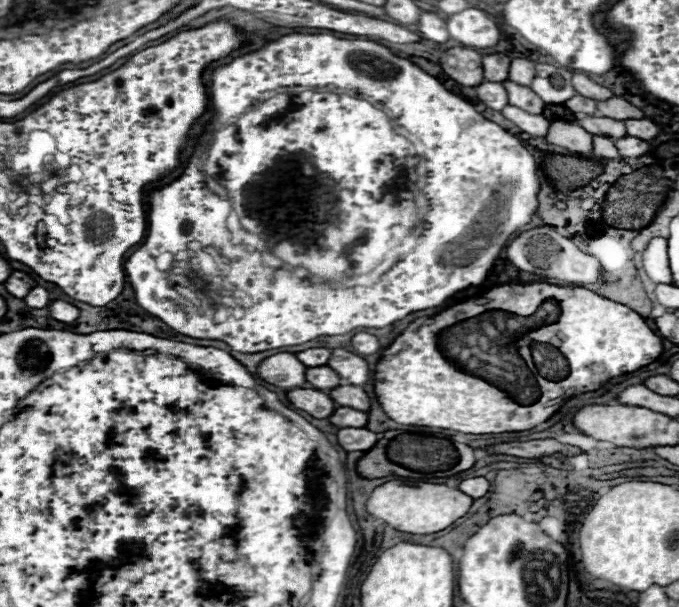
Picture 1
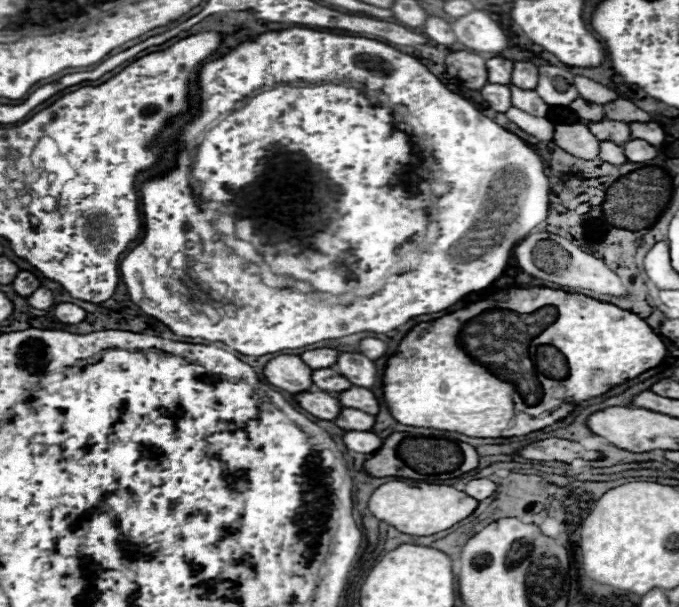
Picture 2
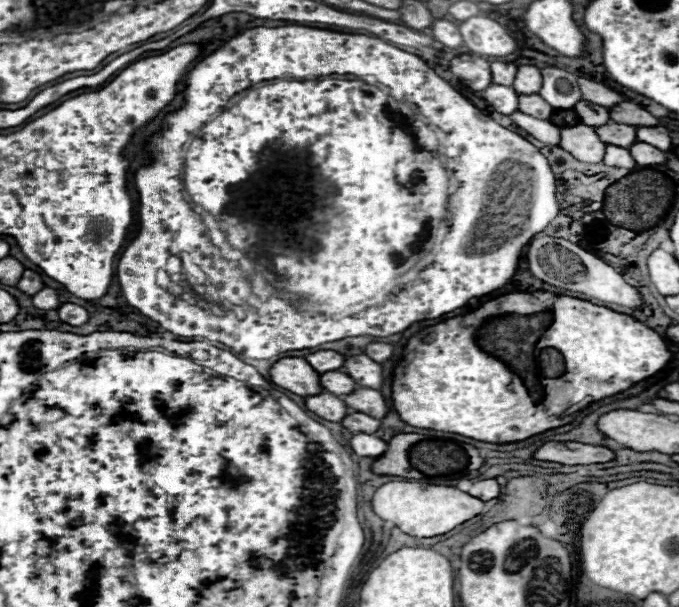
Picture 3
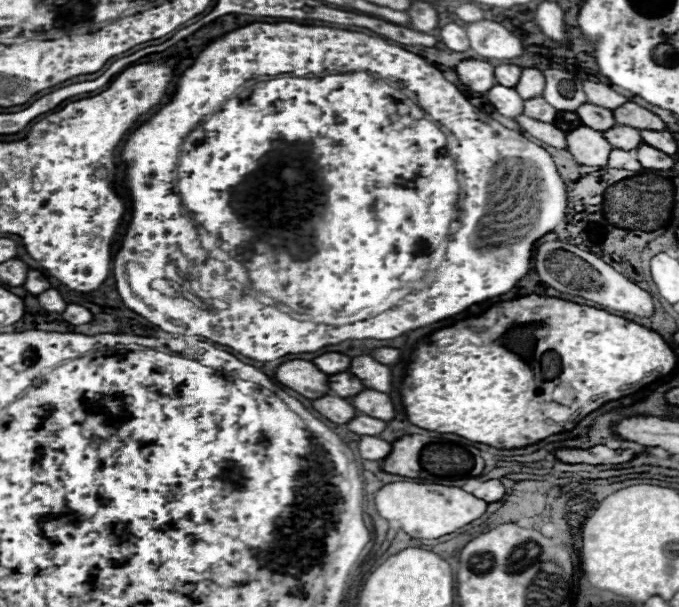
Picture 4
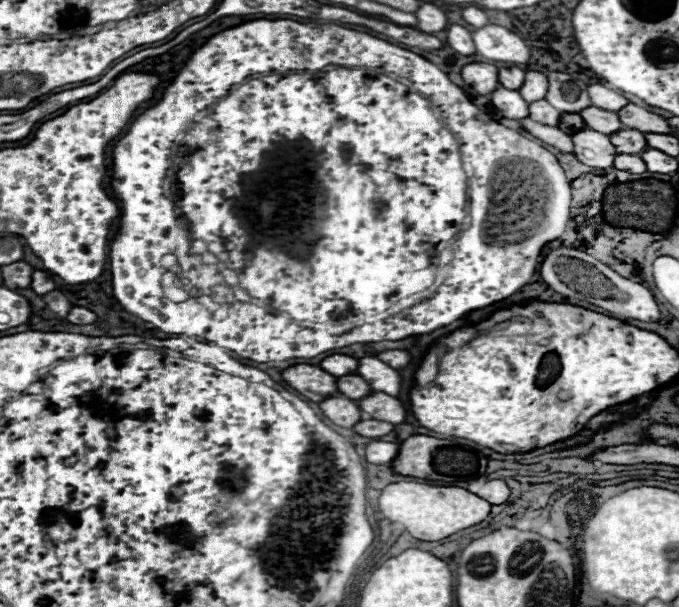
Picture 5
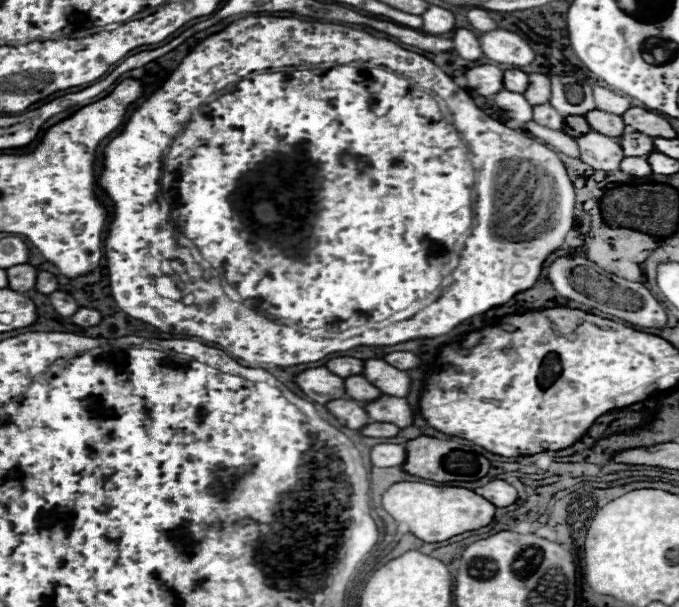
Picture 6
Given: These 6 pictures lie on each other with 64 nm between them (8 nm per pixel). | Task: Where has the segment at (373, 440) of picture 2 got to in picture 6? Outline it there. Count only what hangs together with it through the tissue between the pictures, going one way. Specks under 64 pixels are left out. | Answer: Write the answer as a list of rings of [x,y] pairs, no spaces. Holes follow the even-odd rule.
[[[378,444],[372,448],[370,460],[378,468],[402,468],[406,462],[406,448],[400,444]]]

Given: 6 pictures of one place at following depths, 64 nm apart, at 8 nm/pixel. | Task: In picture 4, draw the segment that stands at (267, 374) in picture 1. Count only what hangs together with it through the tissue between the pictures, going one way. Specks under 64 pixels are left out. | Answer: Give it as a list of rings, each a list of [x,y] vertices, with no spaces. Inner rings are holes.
[[[306,360],[284,362],[276,372],[276,380],[310,400],[330,394],[328,376],[322,370],[316,370],[316,366]]]

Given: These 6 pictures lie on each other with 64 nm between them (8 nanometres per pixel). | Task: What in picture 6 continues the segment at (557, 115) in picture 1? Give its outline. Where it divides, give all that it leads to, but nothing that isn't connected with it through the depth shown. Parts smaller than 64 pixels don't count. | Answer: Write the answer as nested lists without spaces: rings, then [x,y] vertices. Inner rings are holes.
[[[568,116],[566,122],[564,122],[564,134],[572,136],[572,138],[578,138],[578,136],[584,136],[590,132],[590,124],[586,122],[586,118],[582,116]]]

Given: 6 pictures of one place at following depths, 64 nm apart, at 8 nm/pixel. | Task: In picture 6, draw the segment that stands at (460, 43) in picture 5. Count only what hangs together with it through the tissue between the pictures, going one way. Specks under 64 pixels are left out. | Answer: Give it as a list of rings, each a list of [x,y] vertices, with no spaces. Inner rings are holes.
[[[458,28],[454,30],[454,50],[468,62],[476,62],[480,60],[484,54],[482,54],[482,48],[480,48],[480,42],[478,38],[470,32],[470,30],[464,30],[464,28]]]

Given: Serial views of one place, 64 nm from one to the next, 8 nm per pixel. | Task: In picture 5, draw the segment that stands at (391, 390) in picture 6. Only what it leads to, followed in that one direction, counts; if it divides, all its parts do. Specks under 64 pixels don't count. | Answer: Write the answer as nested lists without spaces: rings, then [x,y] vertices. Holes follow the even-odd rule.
[[[360,358],[358,360],[358,376],[362,376],[374,392],[384,392],[388,396],[398,396],[402,390],[400,372],[384,366],[378,358]]]

